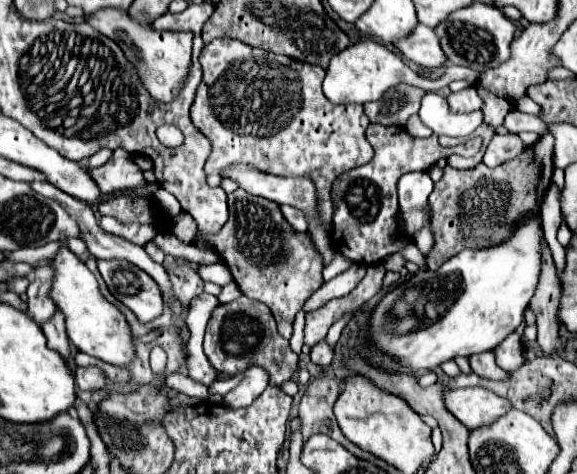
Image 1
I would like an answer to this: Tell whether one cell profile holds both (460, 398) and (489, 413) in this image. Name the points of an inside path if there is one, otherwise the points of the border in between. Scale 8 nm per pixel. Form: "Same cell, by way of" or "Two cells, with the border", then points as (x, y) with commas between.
Same cell, by way of (475, 404)

